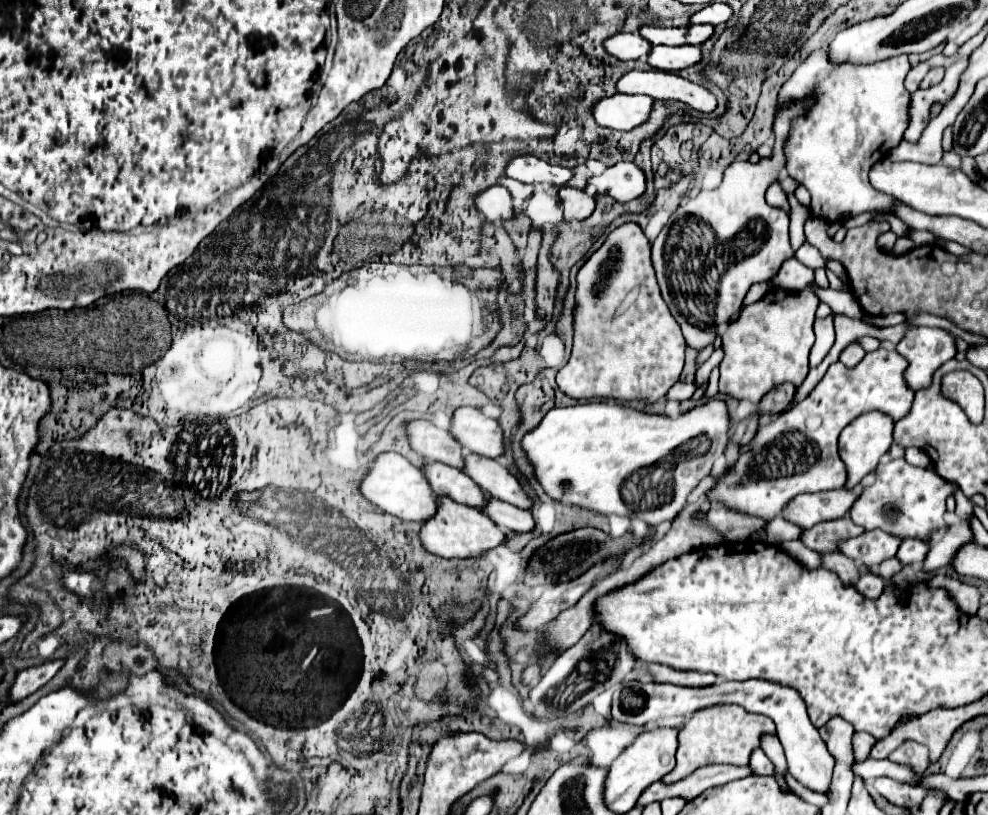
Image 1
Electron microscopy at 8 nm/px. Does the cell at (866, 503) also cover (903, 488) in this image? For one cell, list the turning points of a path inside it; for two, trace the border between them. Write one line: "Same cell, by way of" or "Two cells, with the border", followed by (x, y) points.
Same cell, by way of (877, 505)

